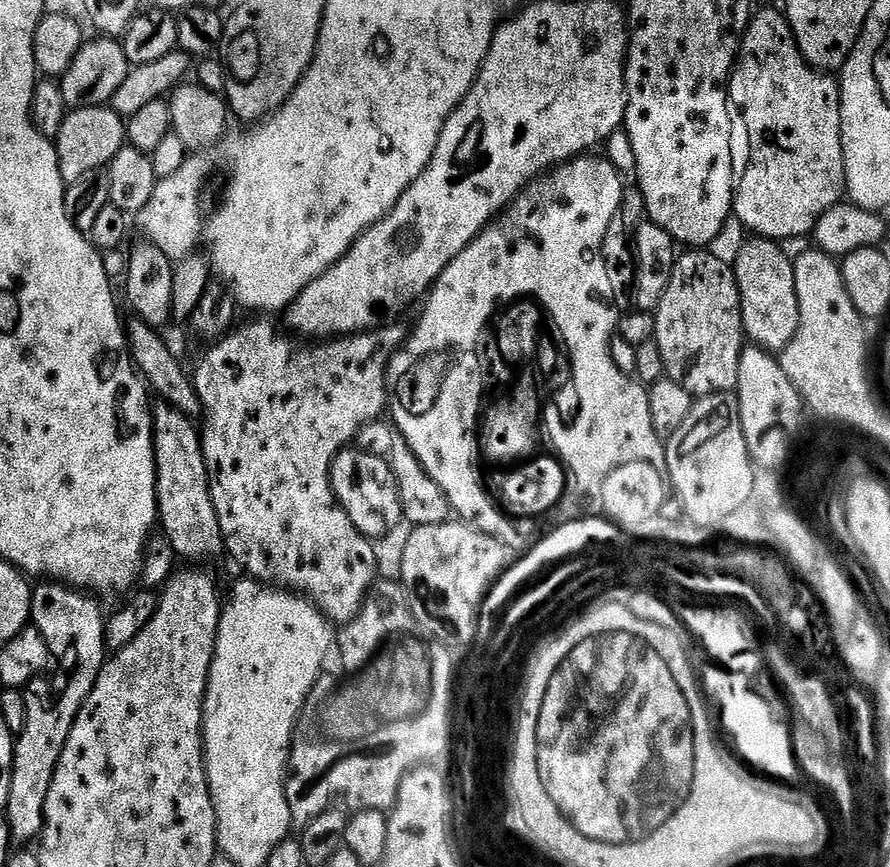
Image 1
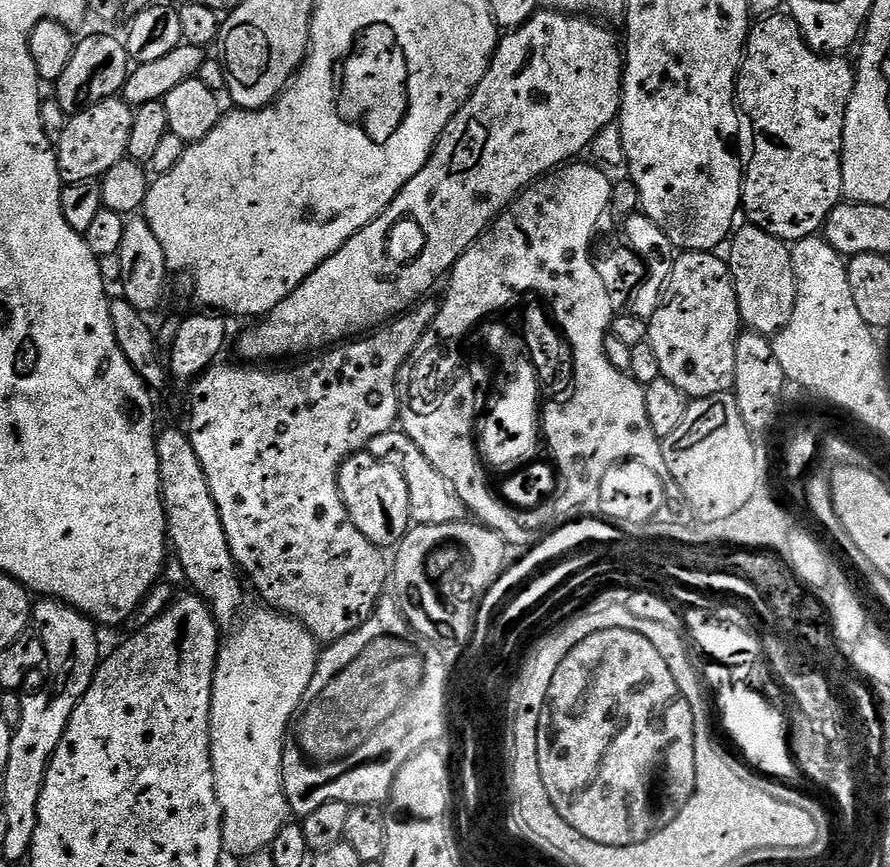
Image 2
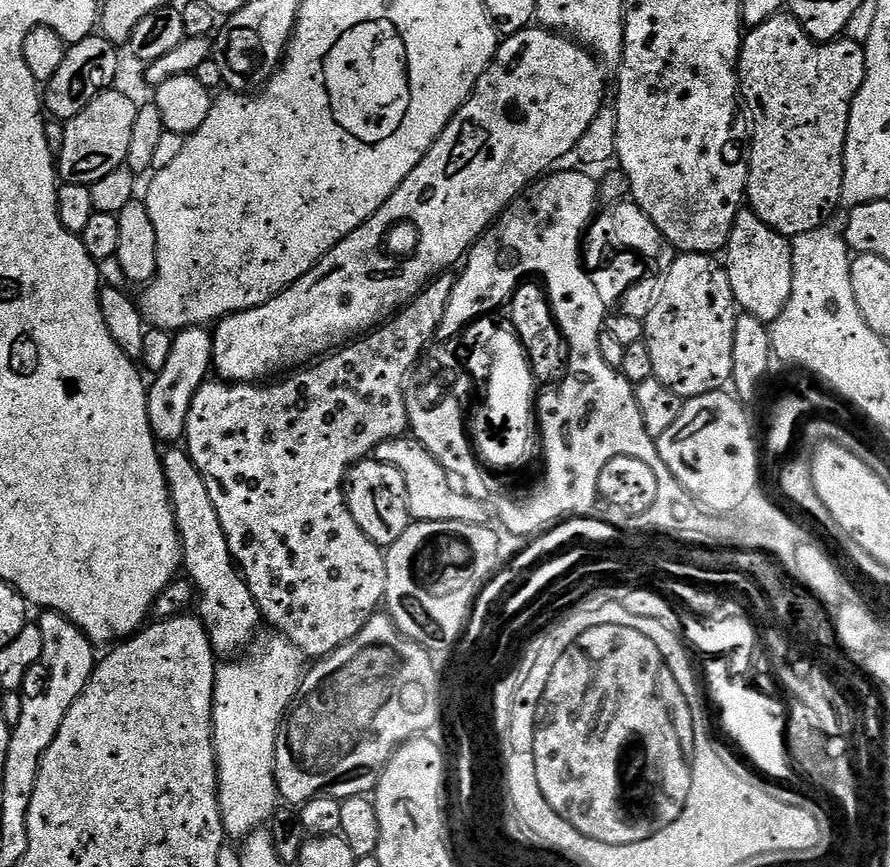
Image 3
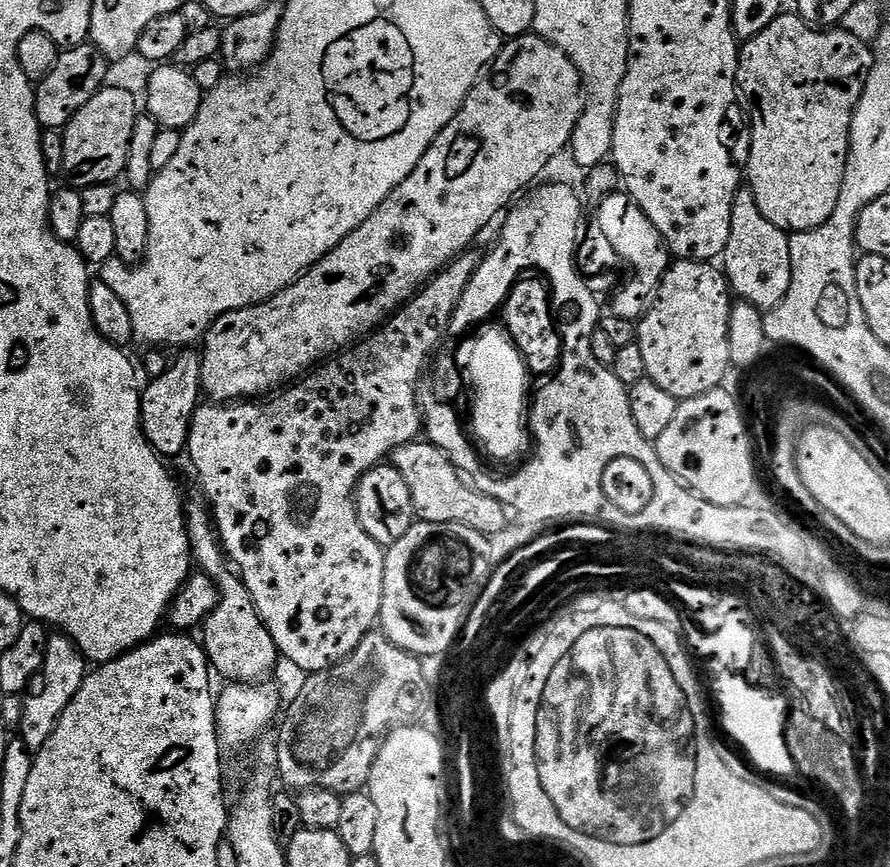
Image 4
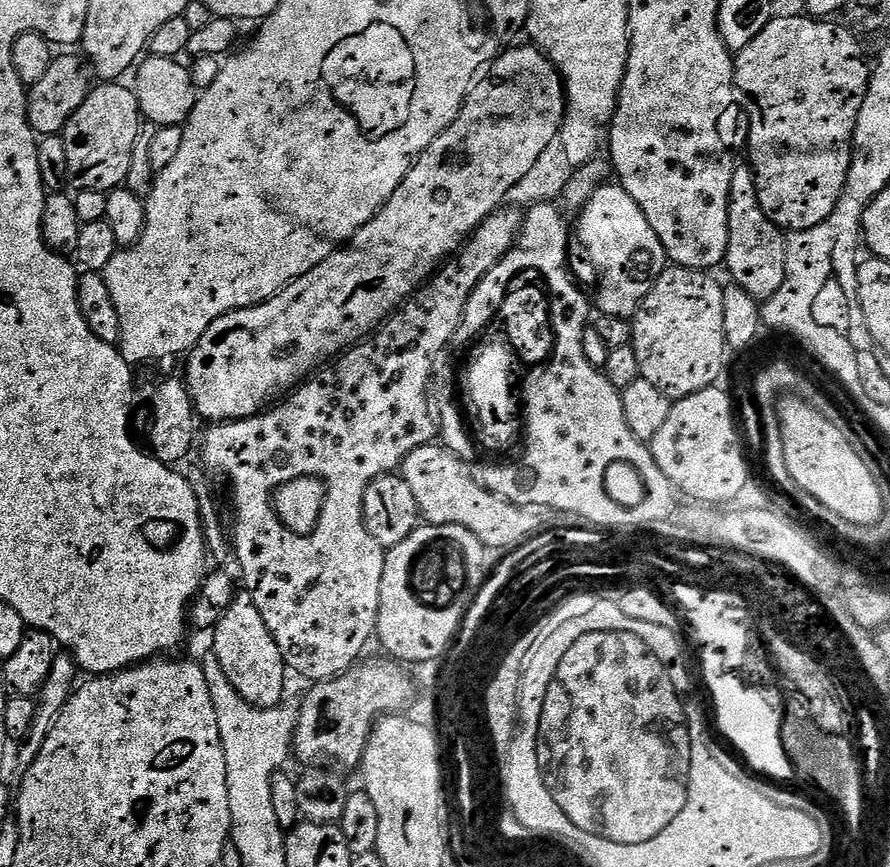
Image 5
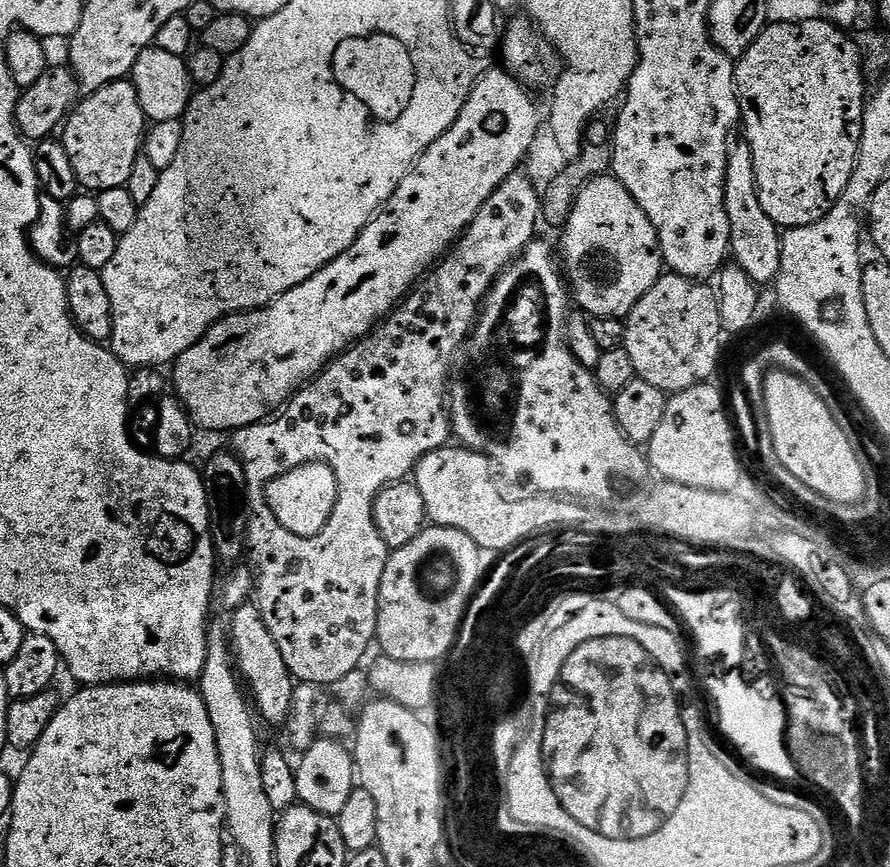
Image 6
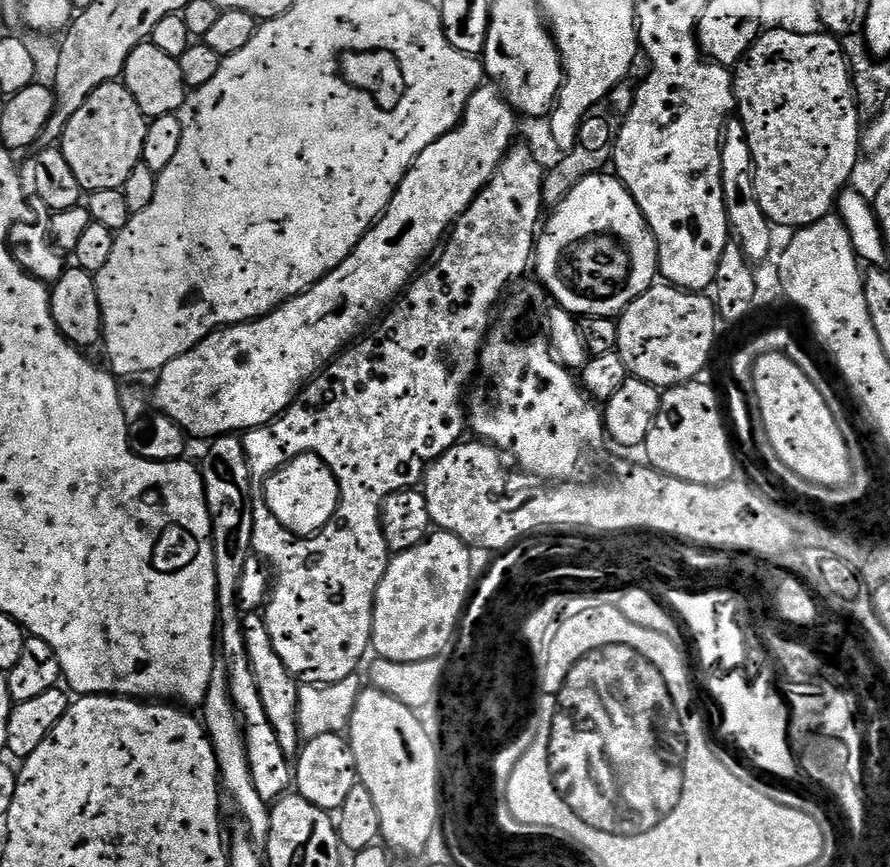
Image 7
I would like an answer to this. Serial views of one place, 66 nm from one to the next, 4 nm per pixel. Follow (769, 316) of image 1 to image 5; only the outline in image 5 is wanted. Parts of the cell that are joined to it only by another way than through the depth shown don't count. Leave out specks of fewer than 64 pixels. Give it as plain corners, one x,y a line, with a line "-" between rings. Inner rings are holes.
737,167
732,179
732,189
728,199
728,249
724,255
724,264
732,275
731,283
759,302
768,300
778,290
786,278
786,236
762,210
758,202
756,175
751,167

